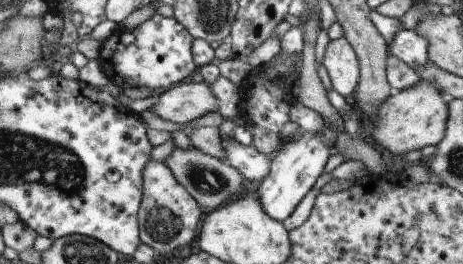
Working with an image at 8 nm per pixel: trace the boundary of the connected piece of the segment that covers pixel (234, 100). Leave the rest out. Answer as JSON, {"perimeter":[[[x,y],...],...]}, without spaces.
{"perimeter":[[[219,74],[217,79],[210,84],[210,87],[217,99],[218,113],[222,117],[222,122],[218,129],[219,137],[230,140],[233,137],[233,129],[236,127],[231,121],[239,111],[237,86]]]}

